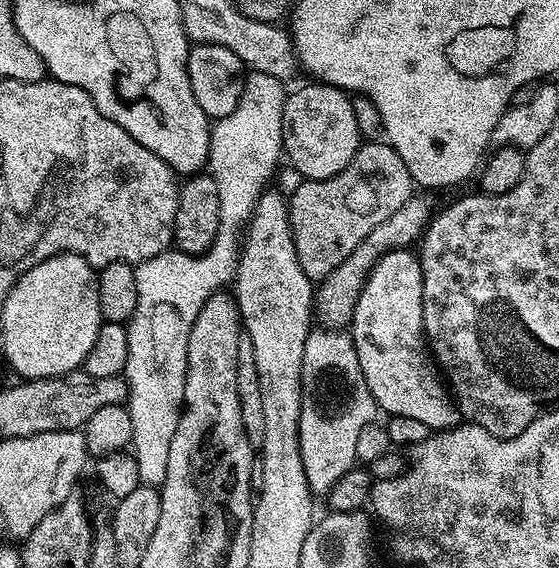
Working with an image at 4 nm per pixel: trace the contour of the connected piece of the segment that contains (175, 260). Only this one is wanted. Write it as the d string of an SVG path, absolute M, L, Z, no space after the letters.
M252 70L246 72L245 82L243 83L243 95L239 95L239 107L235 107L235 111L231 111L231 115L223 115L216 118L212 122L209 130L209 163L207 172L210 177L215 179L215 191L219 193L219 211L221 212L221 222L219 223L219 231L215 235L215 243L211 243L211 247L205 253L183 253L180 251L166 251L155 255L151 259L142 261L135 268L135 283L137 284L137 306L133 312L131 320L128 322L129 342L127 343L127 367L123 374L125 384L129 386L129 399L127 408L131 415L131 431L133 432L133 444L131 446L131 454L135 463L138 465L139 479L143 485L152 485L159 487L165 482L167 475L167 458L171 456L171 439L175 439L175 427L177 420L181 418L181 411L185 404L185 380L187 379L187 339L191 335L191 327L195 323L195 319L199 319L199 311L203 307L203 303L207 303L207 299L212 293L220 293L232 282L237 271L237 259L239 256L239 230L253 216L253 208L255 203L266 192L269 180L273 177L273 172L277 169L277 164L283 161L283 107L287 96L286 82L275 79L273 75L263 75L263 71Z

